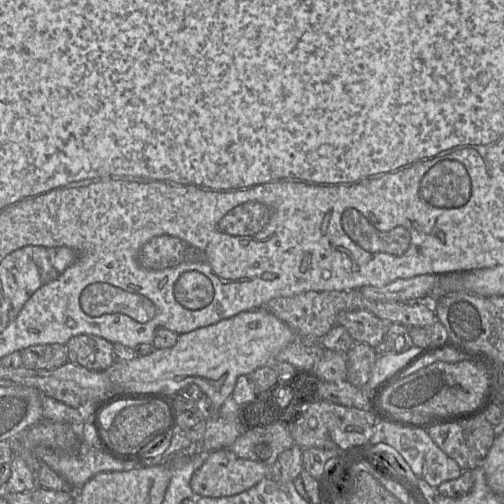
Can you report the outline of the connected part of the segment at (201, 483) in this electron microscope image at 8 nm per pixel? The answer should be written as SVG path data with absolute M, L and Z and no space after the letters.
M229 449L213 451L205 456L202 466L192 475L190 486L195 496L225 497L242 493L270 476L270 466L236 456Z

